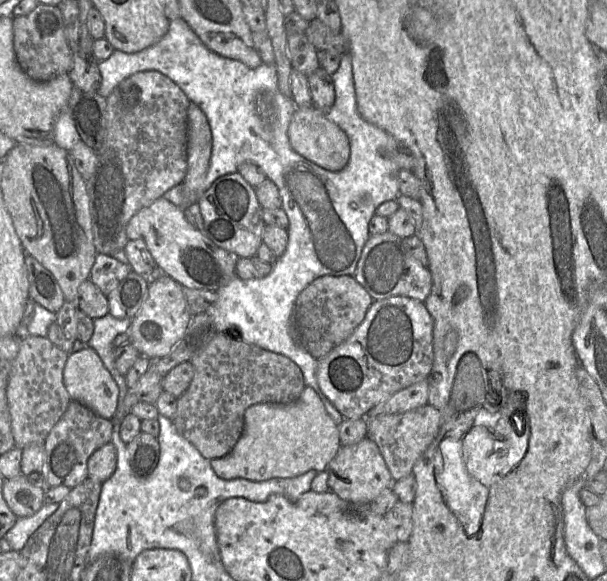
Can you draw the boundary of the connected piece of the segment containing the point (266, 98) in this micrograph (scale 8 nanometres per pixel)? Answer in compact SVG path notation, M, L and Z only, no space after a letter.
M180 18L169 21L168 32L155 45L136 53L125 53L114 49L108 59L99 61L98 69L101 78L97 93L107 98L120 82L132 74L140 71L158 71L176 83L190 102L195 103L204 112L211 129L212 152L203 181L195 191L185 188L181 183L162 196L181 209L185 210L197 203L216 179L238 172L238 168L246 162L258 166L266 178L276 184L282 200L281 208L289 220L286 250L273 264L271 272L261 279L242 280L236 275L233 276L216 291L217 300L206 310L206 313L212 318L217 332L232 331L232 335L237 337L235 339L239 338L247 344L291 359L301 369L305 385L314 389L327 413L337 425L340 425L344 417L326 398L318 385L318 360L312 357L295 337L293 327L295 301L300 292L319 277L354 275L363 247L370 237L368 230L370 219L382 203L394 200L400 194L399 172L401 168L390 157L389 151L400 150L402 147L391 135L364 120L358 112L349 53L342 55L340 66L332 75L335 102L326 114L347 134L350 157L341 171L331 172L317 166L292 149L288 128L296 106L291 98L279 91L275 65L262 63L257 68L249 68L238 60L222 57L208 49L184 20Z

